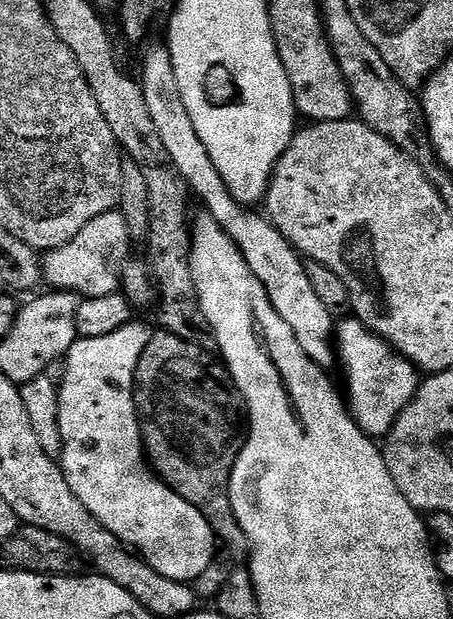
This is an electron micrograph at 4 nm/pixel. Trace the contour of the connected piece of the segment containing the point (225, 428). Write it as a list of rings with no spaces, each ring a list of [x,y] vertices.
[[[166,332],[152,333],[149,344],[145,344],[145,352],[141,352],[141,360],[137,364],[135,373],[135,410],[139,414],[139,431],[143,437],[143,452],[157,477],[173,492],[177,492],[177,496],[181,496],[181,500],[193,504],[193,508],[197,508],[197,512],[201,512],[201,516],[205,516],[205,520],[211,526],[211,531],[215,533],[216,539],[222,545],[224,542],[227,546],[240,545],[242,547],[245,542],[243,530],[237,524],[237,516],[233,512],[231,503],[231,473],[236,460],[239,459],[239,453],[243,450],[245,441],[245,407],[235,388],[235,383],[231,381],[231,375],[228,374],[226,365],[220,364],[218,361],[215,363],[211,358],[214,357],[208,351],[202,350],[197,344],[181,340],[181,336],[173,336]]]

